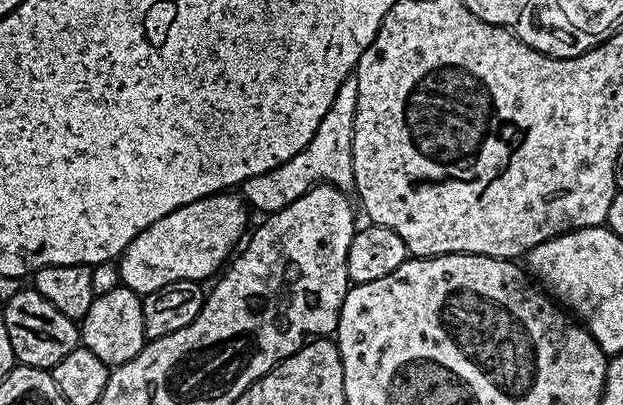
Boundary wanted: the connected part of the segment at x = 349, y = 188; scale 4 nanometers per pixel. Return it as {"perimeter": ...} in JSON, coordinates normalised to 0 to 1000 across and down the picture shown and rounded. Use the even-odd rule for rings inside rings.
{"perimeter":[[[562,183],[549,198],[538,232],[538,252],[531,252],[531,272],[518,281],[518,301],[512,301],[512,321],[506,321],[499,351],[493,351],[493,360],[480,370],[480,380],[474,380],[446,415],[424,425],[421,435],[404,435],[393,447],[390,484],[401,516],[414,514],[419,528],[446,523],[509,454],[536,454],[555,479],[568,472],[567,323],[575,242],[573,193],[571,185]]]}

